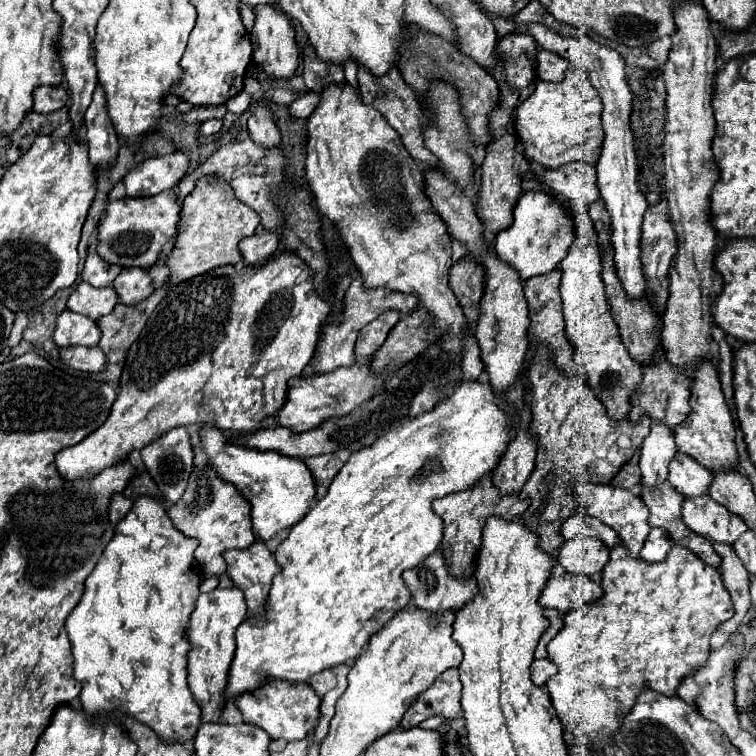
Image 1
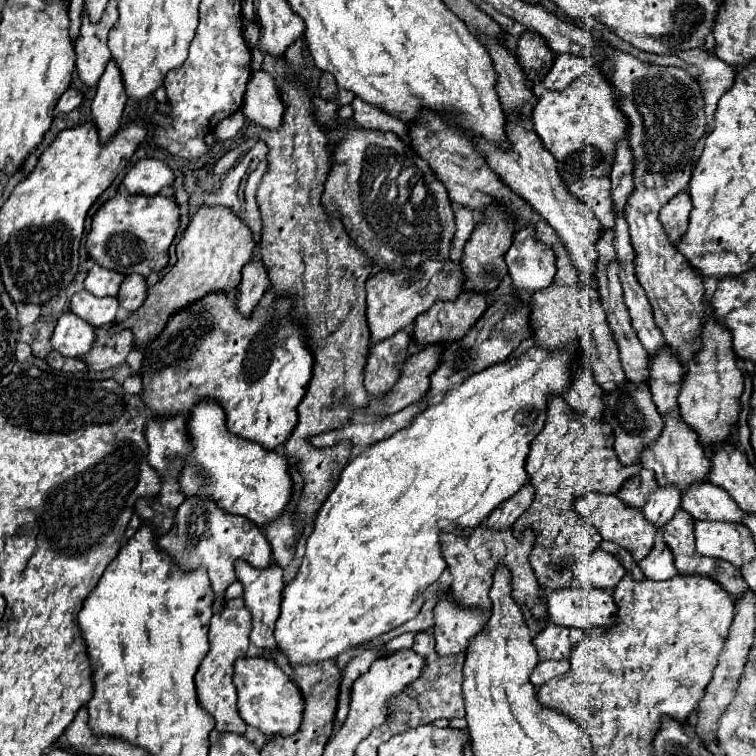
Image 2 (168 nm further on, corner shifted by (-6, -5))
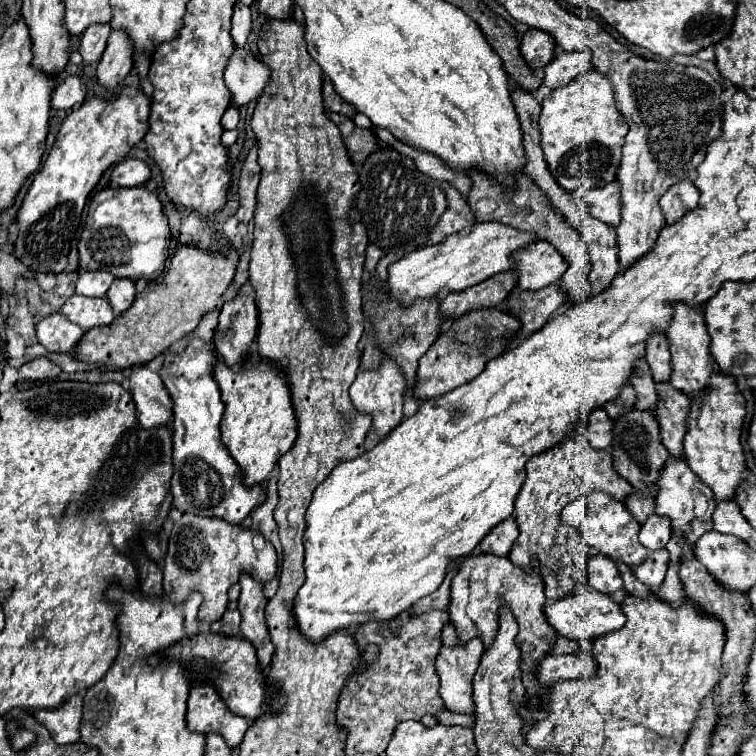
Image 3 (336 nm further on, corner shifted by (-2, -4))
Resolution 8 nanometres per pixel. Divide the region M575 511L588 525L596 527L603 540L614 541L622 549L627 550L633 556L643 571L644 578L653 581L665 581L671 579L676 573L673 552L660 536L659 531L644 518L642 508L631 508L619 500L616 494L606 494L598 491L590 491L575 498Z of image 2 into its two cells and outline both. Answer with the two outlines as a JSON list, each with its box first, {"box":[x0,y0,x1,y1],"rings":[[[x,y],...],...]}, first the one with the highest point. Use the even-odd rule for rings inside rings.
[{"box":[575,491,659,563],"rings":[[[590,491],[575,498],[575,511],[588,525],[596,527],[603,540],[614,541],[622,549],[627,550],[633,556],[636,563],[647,557],[653,548],[659,531],[644,518],[642,508],[631,508],[619,500],[616,494],[606,494],[598,491]]]},{"box":[638,533,678,581],"rings":[[[659,533],[651,552],[638,563],[638,566],[643,571],[644,578],[653,581],[665,581],[678,573],[673,552]]]}]

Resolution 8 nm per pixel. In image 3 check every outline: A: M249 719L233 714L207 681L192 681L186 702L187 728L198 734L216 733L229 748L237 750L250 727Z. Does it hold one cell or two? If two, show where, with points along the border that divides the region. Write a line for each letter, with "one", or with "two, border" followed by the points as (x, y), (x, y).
A: one

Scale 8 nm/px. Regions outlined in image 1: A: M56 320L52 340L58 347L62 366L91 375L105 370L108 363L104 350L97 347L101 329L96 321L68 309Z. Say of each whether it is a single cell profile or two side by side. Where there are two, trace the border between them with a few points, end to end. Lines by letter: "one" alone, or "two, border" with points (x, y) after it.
A: two, border (96, 346), (73, 344), (58, 349)

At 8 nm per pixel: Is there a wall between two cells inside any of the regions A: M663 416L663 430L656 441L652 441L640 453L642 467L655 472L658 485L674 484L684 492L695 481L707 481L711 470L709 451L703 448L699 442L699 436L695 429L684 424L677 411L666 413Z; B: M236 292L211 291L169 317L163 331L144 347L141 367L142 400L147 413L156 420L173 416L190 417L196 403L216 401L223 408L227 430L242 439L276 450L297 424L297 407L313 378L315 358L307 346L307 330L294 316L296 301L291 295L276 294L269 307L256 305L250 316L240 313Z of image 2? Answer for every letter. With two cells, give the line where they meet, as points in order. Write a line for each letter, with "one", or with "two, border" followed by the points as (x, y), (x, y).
A: one
B: one

